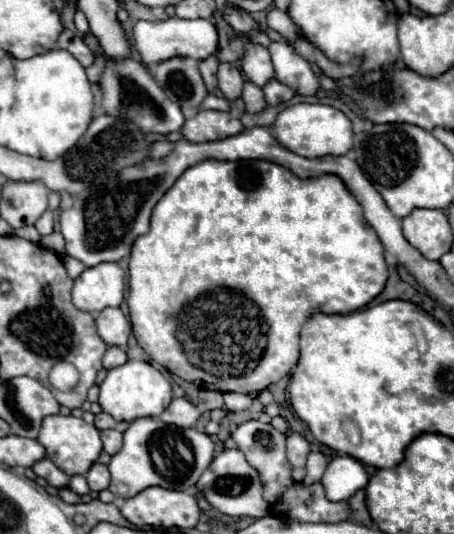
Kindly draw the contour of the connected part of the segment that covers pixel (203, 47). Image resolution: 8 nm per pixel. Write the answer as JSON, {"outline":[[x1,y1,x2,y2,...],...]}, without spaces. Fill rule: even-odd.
{"outline":[[169,17,165,21,137,21,133,25,133,45,139,51,143,65,155,65,171,57,191,57,201,61,217,49,217,29,207,19]]}

